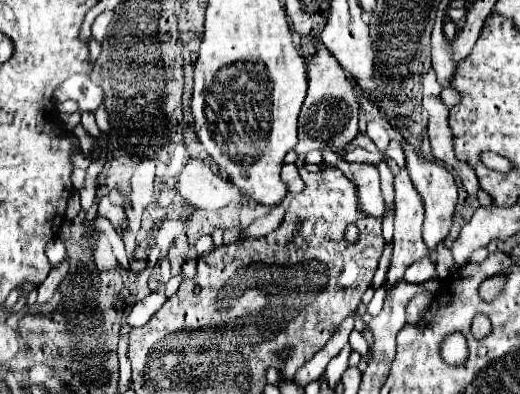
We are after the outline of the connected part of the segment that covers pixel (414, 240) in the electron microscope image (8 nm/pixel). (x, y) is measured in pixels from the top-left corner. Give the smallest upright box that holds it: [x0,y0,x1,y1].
[384,139,430,295]

